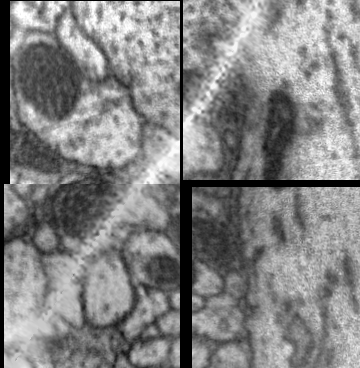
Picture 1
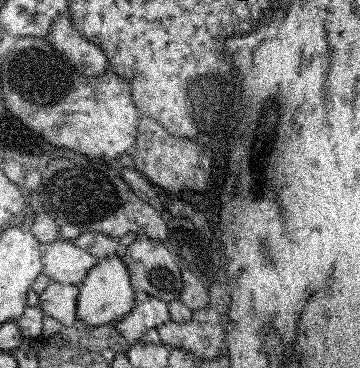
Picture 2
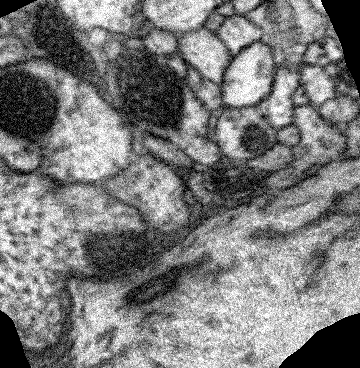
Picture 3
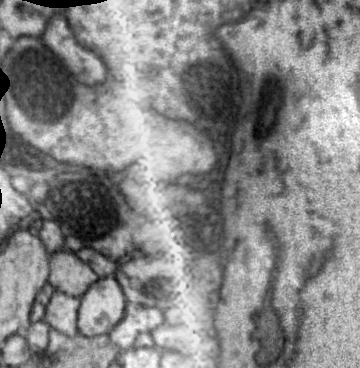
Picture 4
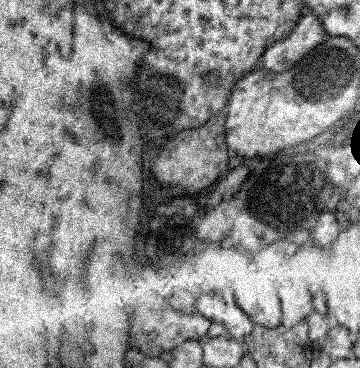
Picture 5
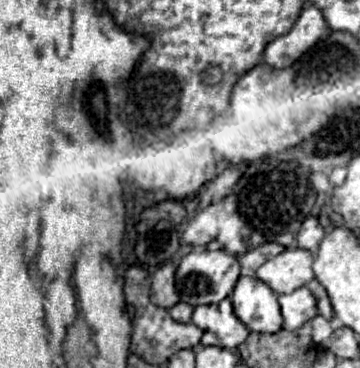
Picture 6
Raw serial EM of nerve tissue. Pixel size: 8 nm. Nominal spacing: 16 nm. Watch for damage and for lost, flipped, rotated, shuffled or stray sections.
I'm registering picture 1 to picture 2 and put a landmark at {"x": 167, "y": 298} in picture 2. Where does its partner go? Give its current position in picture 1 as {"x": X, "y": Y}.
{"x": 167, "y": 287}

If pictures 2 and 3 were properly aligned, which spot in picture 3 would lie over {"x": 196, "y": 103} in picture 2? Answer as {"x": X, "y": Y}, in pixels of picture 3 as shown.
{"x": 113, "y": 240}

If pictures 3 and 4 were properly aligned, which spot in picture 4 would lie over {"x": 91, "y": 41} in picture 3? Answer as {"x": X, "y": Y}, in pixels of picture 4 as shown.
{"x": 22, "y": 177}

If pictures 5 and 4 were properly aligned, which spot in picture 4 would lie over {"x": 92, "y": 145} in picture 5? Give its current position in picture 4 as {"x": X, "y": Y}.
{"x": 280, "y": 137}

